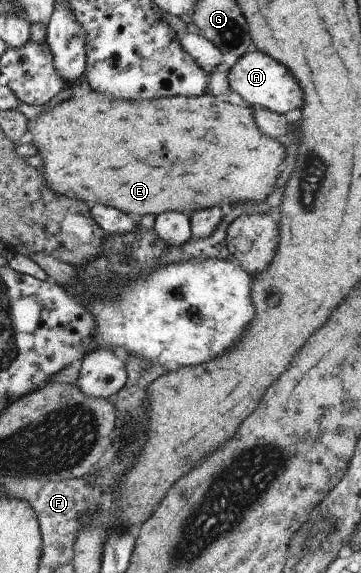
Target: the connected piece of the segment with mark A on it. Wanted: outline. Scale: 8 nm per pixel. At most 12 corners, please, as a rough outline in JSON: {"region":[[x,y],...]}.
{"region":[[244,53],[227,82],[250,107],[286,113],[300,89],[282,63]]}

